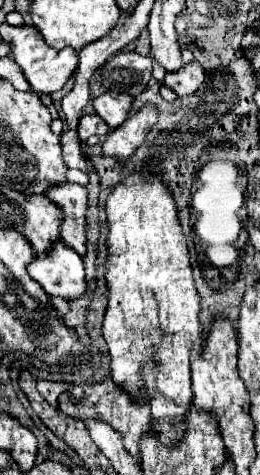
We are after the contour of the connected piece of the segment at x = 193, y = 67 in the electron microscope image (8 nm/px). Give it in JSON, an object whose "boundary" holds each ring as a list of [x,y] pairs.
{"boundary":[[[190,62],[190,64],[184,64],[184,66],[182,66],[182,72],[176,72],[174,76],[166,74],[164,84],[166,84],[172,92],[176,92],[176,96],[186,98],[186,96],[194,94],[194,92],[202,86],[204,78],[206,78],[204,68],[202,68],[198,62]]]}

